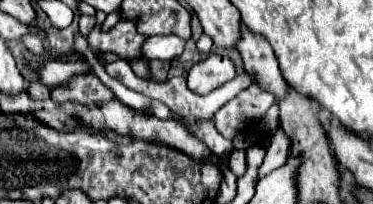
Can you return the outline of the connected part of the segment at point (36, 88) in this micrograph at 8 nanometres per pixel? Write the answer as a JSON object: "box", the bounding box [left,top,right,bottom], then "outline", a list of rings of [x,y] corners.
{"box":[28,81,50,101],"outline":[[[32,81],[32,83],[30,83],[28,93],[30,93],[34,99],[40,99],[40,101],[44,101],[46,97],[50,97],[50,89],[48,89],[46,85],[38,83],[38,81]]]}

